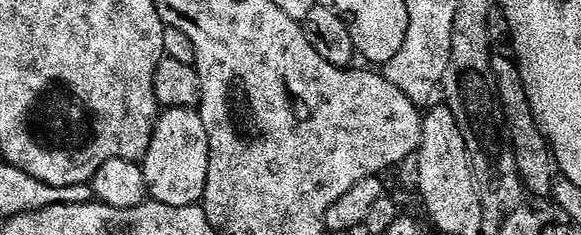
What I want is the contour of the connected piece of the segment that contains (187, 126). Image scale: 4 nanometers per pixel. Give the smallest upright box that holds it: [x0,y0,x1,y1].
[141,107,209,207]

